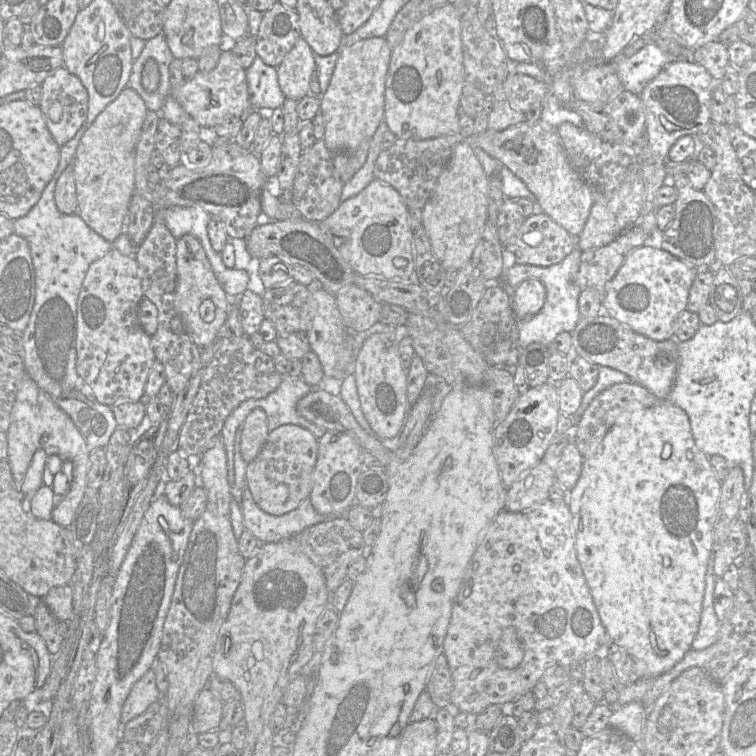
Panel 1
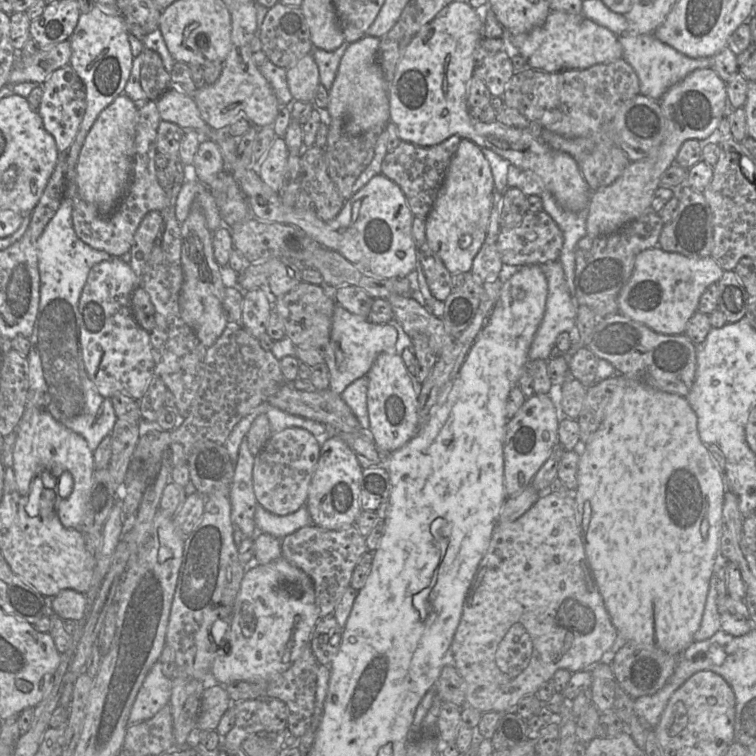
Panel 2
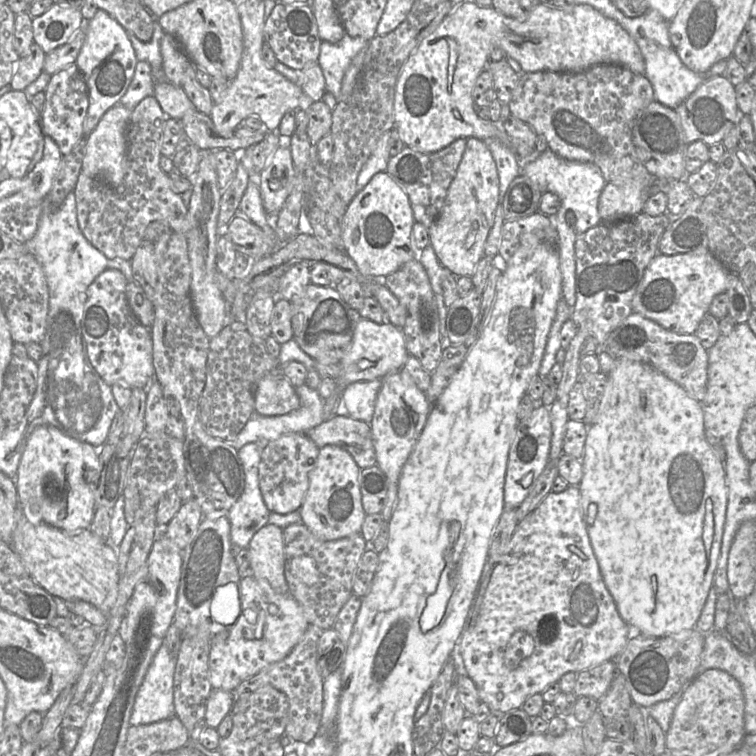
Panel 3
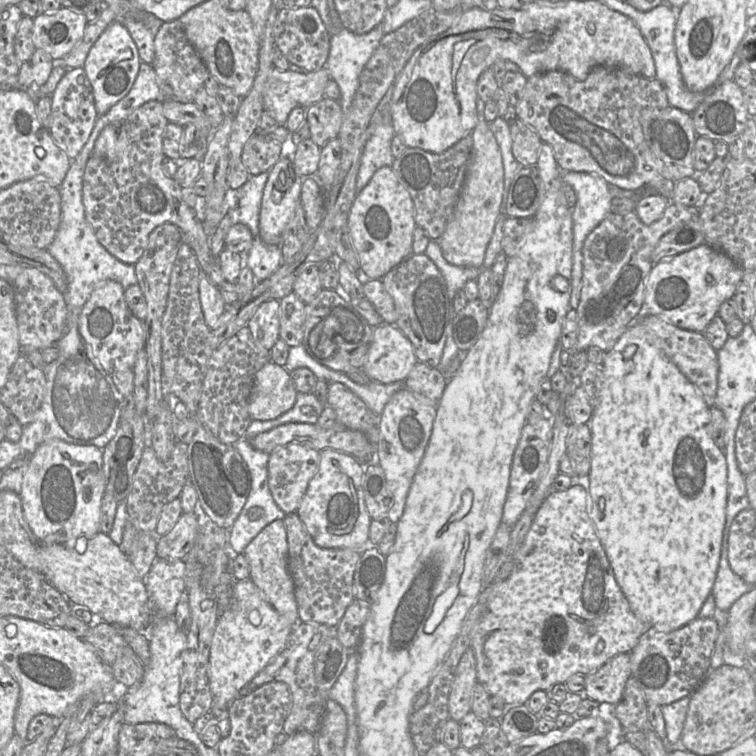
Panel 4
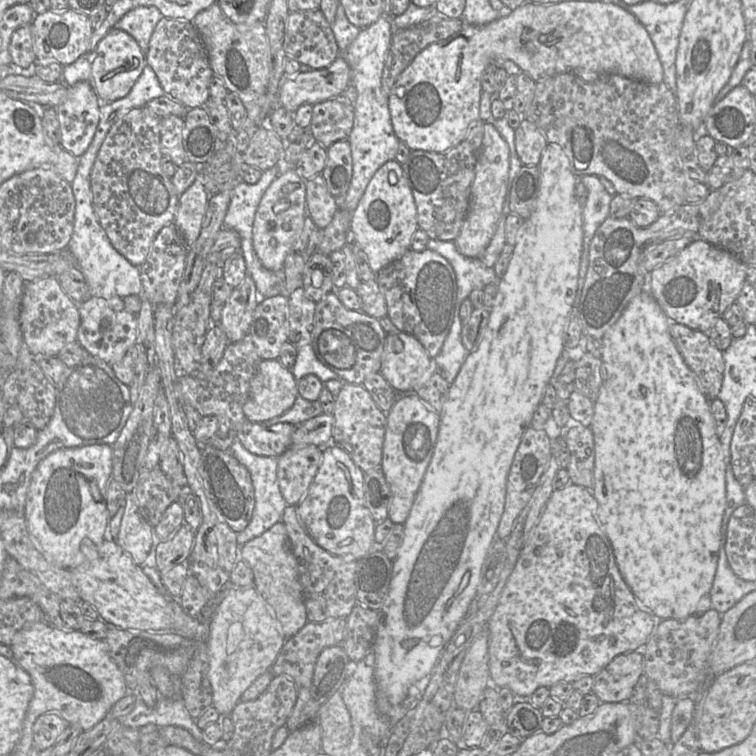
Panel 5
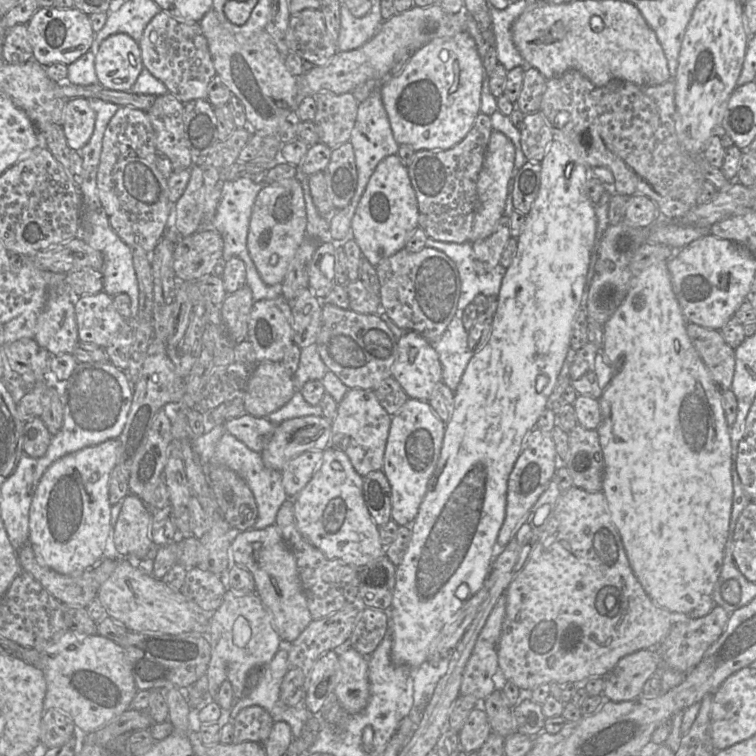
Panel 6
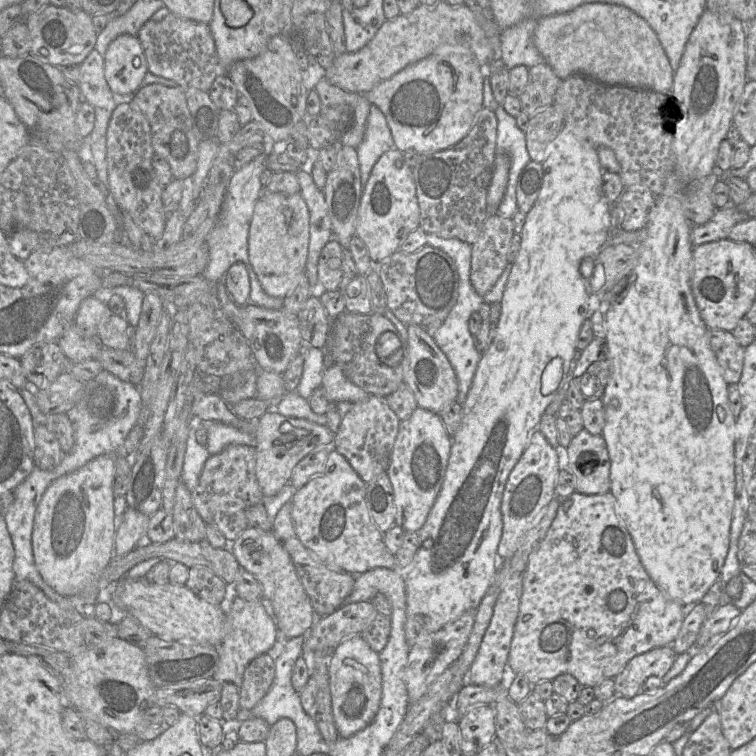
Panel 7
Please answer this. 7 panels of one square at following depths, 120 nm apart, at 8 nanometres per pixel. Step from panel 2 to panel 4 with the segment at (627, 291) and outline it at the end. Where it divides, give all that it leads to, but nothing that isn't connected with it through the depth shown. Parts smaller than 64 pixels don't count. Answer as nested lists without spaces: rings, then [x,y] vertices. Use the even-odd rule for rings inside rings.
[[[703,243],[653,265],[645,285],[645,312],[660,316],[679,328],[702,333],[711,320],[718,315],[720,305],[734,296],[742,277],[742,267],[722,251]]]

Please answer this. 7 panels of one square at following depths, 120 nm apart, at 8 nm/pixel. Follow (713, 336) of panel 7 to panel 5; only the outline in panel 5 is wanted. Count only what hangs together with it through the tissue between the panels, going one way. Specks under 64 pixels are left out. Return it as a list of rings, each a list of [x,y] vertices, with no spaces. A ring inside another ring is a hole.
[[[670,321],[669,333],[703,395],[709,401],[718,398],[725,370],[723,351],[711,342],[707,333],[683,324]]]

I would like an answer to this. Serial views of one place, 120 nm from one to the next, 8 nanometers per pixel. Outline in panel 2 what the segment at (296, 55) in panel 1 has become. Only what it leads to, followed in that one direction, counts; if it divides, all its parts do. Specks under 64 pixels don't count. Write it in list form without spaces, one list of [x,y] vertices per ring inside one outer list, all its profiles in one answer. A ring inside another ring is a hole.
[[[312,53],[305,55],[286,72],[287,84],[294,101],[313,102],[320,84],[319,70]]]

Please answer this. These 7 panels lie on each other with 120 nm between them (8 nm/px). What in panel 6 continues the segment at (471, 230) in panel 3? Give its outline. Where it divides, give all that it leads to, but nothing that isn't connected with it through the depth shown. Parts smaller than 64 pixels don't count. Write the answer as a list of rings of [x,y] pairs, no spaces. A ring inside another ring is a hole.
[[[493,130],[490,135],[483,168],[477,183],[478,208],[467,242],[472,244],[478,240],[489,237],[493,233],[499,219],[504,216],[508,183],[514,168],[514,156],[515,148],[510,139],[503,133]]]

